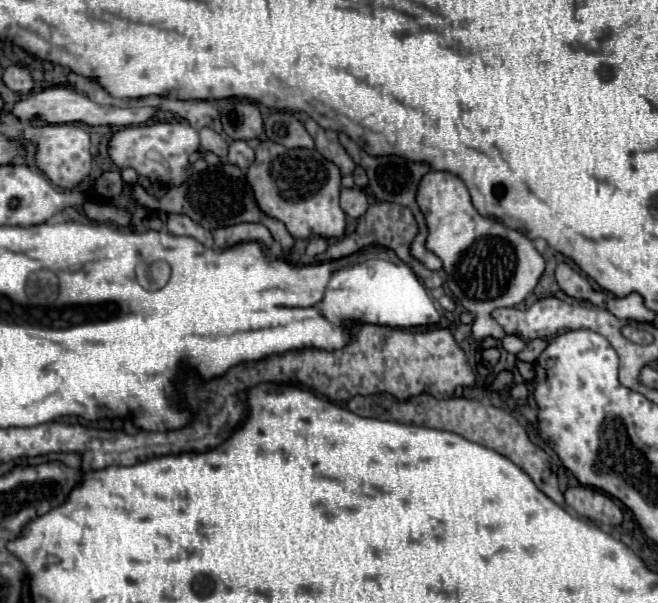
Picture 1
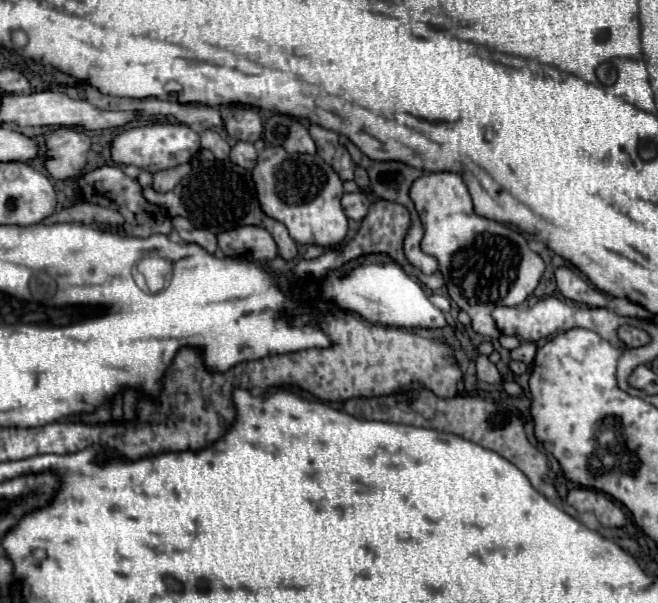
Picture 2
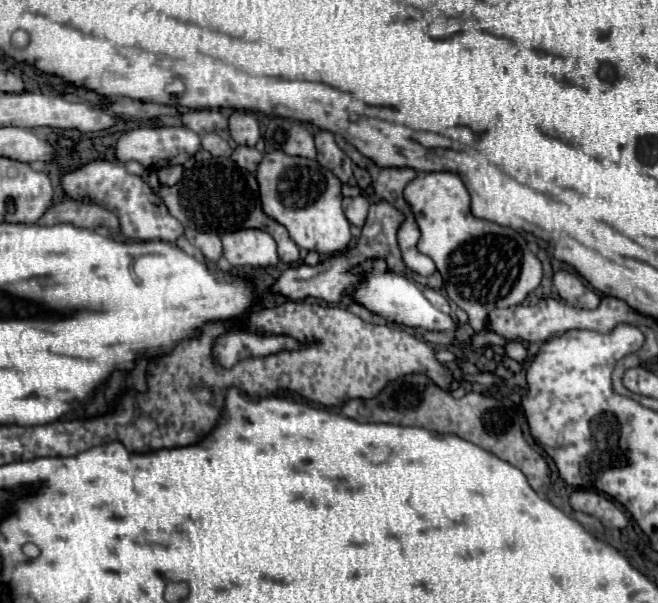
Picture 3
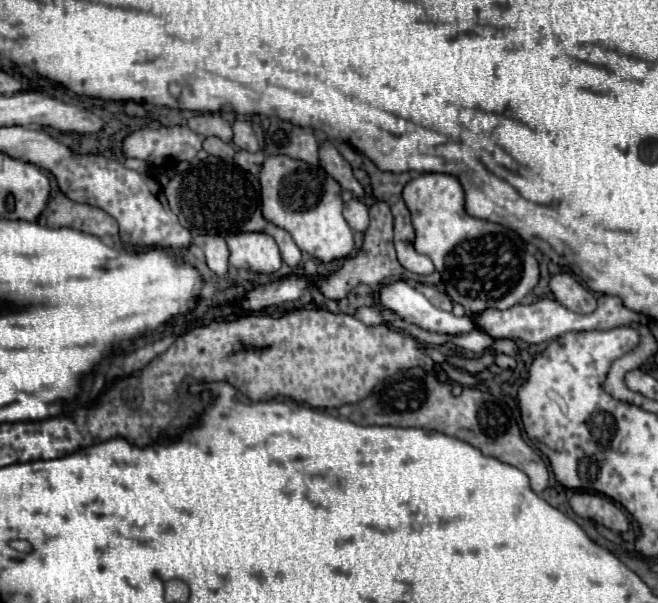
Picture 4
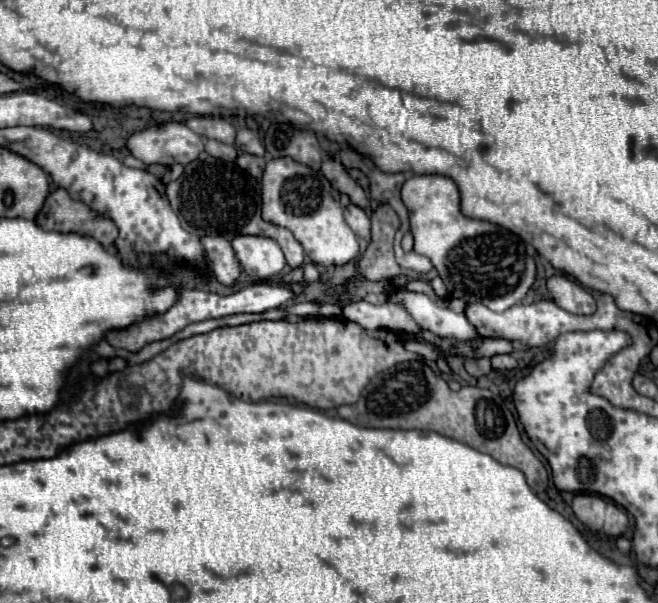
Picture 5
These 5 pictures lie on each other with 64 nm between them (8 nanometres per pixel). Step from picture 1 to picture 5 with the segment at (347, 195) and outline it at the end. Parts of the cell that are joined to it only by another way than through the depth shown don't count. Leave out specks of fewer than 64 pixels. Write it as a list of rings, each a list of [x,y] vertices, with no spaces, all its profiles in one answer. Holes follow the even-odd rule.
[[[350,204],[348,208],[344,208],[344,220],[346,224],[352,228],[352,232],[360,238],[364,238],[366,242],[372,240],[370,234],[370,218],[366,216],[366,212],[362,208],[356,208],[354,204]]]

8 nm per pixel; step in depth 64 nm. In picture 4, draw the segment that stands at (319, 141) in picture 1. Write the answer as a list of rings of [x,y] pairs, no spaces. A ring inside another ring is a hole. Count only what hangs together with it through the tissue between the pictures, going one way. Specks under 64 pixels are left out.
[[[324,142],[320,146],[320,166],[342,186],[342,190],[352,192],[356,200],[364,200],[364,190],[358,184],[358,180],[352,176],[350,164],[338,154],[332,142]]]

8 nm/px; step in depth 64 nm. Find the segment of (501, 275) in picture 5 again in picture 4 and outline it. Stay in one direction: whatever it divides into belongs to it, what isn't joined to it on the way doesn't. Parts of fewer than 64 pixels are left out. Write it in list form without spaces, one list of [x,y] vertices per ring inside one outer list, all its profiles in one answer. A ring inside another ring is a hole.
[[[420,174],[404,186],[402,196],[416,230],[416,252],[434,262],[446,294],[452,302],[460,302],[468,316],[486,308],[506,310],[536,286],[540,278],[538,262],[526,252],[524,240],[510,228],[468,216],[464,212],[464,190],[454,176]]]

